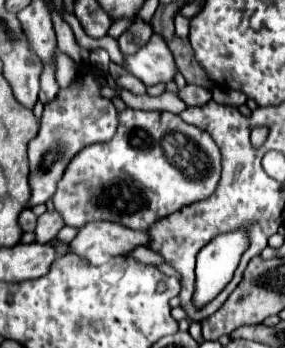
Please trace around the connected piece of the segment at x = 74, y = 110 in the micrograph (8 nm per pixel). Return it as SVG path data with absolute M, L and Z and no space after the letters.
M83 71L77 75L79 83L71 83L61 89L53 101L45 103L41 115L41 129L35 139L29 141L29 185L31 185L31 201L29 207L37 203L47 203L55 191L57 183L63 177L69 161L87 145L109 141L119 125L119 113L111 99L101 95L101 83L93 75L93 71Z

